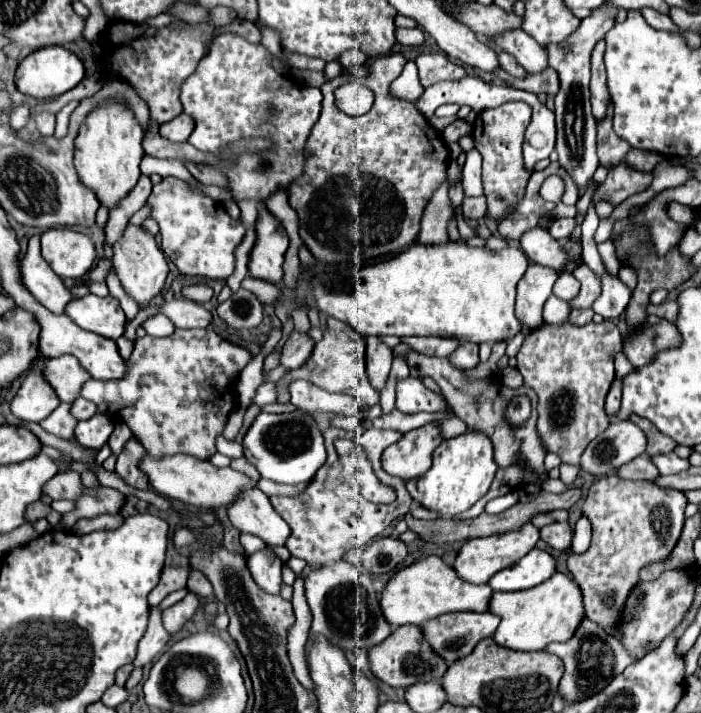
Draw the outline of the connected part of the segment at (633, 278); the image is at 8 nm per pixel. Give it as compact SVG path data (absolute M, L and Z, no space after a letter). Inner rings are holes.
M623 263L621 265L621 269L619 269L619 277L621 277L621 281L627 285L627 287L636 287L637 285L637 273L635 273L635 269L629 265L629 263Z

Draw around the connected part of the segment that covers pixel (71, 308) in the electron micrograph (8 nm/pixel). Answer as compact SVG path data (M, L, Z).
M85 295L81 299L75 299L65 307L65 315L71 317L81 329L107 339L119 339L127 323L125 313L119 307L119 301L111 295Z

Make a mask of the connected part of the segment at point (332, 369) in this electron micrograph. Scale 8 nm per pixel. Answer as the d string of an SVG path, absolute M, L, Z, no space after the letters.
M331 319L327 321L327 329L323 333L323 339L315 345L307 363L299 369L289 371L281 381L277 381L277 401L279 403L287 403L287 399L285 399L287 385L295 379L307 379L325 391L345 393L345 395L361 399L369 405L379 401L379 393L375 389L371 389L371 383L365 373L365 339L357 331L353 331L353 327L347 327L347 323L337 321L337 319L335 319L335 323L331 323Z

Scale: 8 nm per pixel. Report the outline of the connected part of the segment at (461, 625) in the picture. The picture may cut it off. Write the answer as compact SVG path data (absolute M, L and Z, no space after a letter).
M485 611L485 613L445 613L445 615L439 615L439 617L435 617L435 619L425 623L423 625L423 635L431 643L435 653L439 653L451 665L457 659L469 655L473 651L473 647L481 639L493 637L493 633L497 631L499 623L501 623L501 619L495 617L489 611Z

